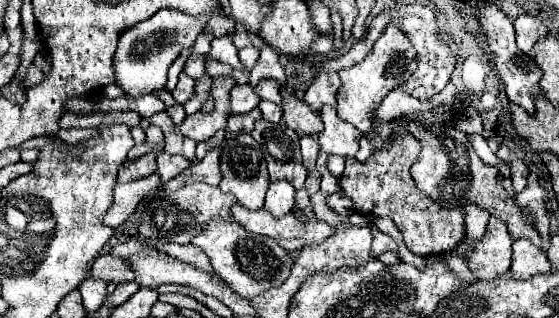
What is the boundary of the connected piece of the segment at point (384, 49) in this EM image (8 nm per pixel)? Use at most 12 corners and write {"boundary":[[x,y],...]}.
{"boundary":[[390,22],[372,52],[340,70],[338,116],[372,130],[382,98],[418,66]]}

